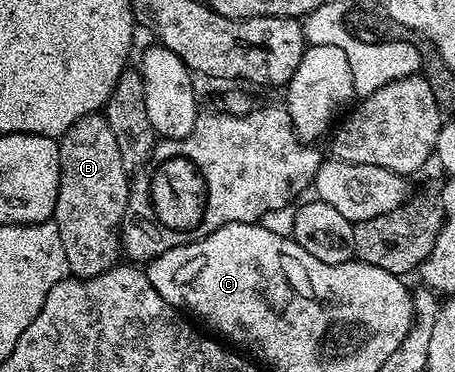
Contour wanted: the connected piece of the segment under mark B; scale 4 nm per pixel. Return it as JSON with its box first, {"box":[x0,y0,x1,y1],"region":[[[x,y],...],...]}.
{"box":[53,112,131,278],"region":[[[96,112],[86,114],[81,120],[77,120],[77,124],[73,124],[73,128],[69,128],[63,137],[58,139],[59,144],[59,191],[57,192],[57,204],[55,205],[55,213],[53,220],[57,224],[57,232],[61,232],[61,244],[65,247],[65,260],[67,261],[67,269],[72,278],[93,278],[101,276],[112,266],[116,265],[121,258],[121,238],[120,230],[124,218],[129,213],[129,199],[131,196],[131,187],[129,185],[129,171],[125,168],[125,164],[121,160],[121,151],[117,149],[117,140],[113,137],[113,128],[109,128],[106,117],[102,113]]]}

